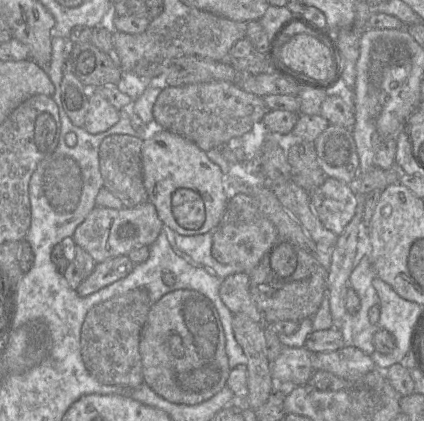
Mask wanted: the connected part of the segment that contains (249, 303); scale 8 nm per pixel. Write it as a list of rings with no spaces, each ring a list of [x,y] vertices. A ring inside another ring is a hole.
[[[236,273],[224,278],[219,295],[233,314],[244,313],[252,320],[263,323],[262,316],[250,297],[248,273]]]

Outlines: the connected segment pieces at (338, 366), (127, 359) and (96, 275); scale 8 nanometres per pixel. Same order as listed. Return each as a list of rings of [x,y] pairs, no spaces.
[[[351,344],[336,351],[313,353],[313,367],[347,380],[350,386],[357,386],[363,376],[377,368],[370,355]]]
[[[139,287],[99,303],[86,313],[80,334],[81,355],[88,372],[99,383],[128,387],[137,387],[144,383],[139,343],[151,306],[148,291],[144,287]]]
[[[121,255],[97,263],[93,272],[86,277],[76,289],[80,297],[89,296],[100,289],[125,278],[129,275],[135,264],[127,255]]]

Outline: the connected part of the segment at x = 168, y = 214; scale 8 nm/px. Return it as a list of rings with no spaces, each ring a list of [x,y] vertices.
[[[153,129],[150,138],[142,144],[142,174],[148,201],[151,202],[163,224],[184,236],[205,234],[221,223],[228,197],[224,189],[224,175],[196,144],[178,134],[164,129]]]

